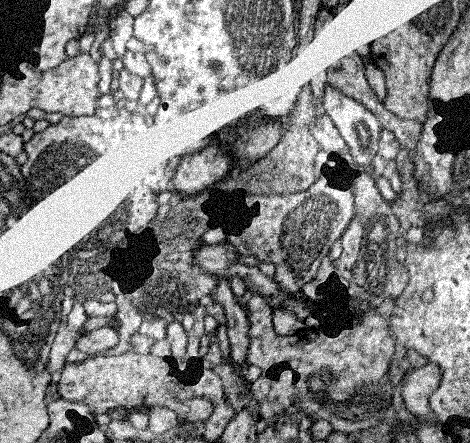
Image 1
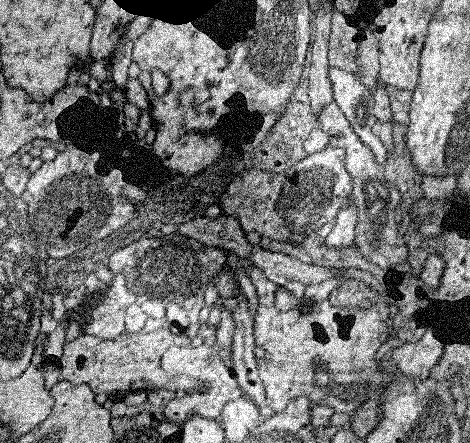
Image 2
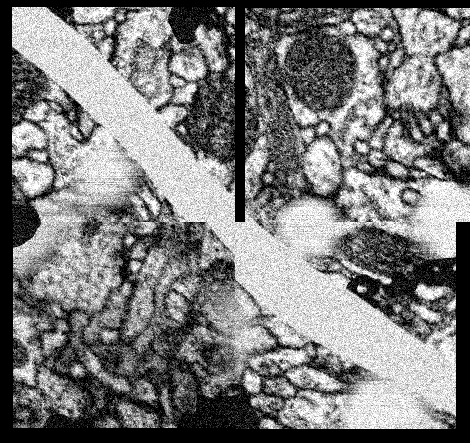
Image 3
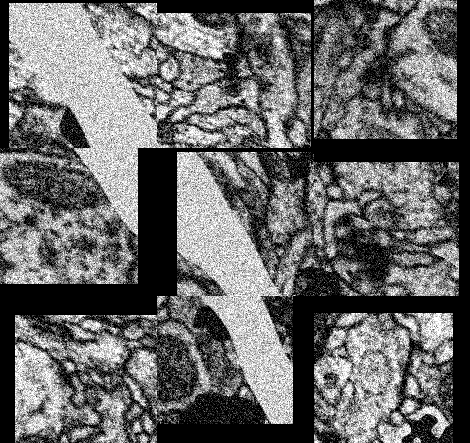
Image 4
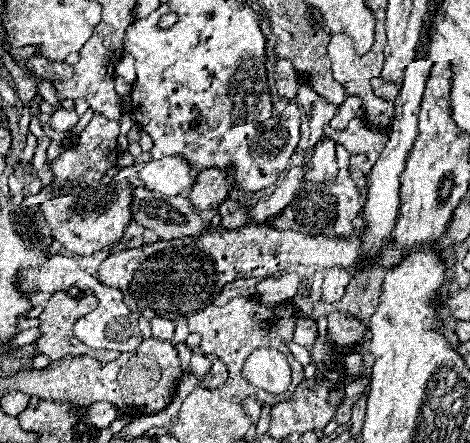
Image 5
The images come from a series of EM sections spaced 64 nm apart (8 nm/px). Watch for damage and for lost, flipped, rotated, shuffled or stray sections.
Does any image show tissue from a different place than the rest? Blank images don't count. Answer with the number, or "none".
none

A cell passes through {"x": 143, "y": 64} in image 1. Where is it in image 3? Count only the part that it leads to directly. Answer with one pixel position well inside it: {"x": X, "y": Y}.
{"x": 395, "y": 170}

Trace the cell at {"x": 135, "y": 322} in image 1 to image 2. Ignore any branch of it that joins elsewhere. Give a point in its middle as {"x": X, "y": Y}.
{"x": 104, "y": 319}

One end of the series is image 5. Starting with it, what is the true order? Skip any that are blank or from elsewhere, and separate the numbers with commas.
5, 4, 3, 2, 1

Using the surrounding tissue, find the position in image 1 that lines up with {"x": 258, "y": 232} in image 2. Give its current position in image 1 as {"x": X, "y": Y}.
{"x": 262, "y": 262}

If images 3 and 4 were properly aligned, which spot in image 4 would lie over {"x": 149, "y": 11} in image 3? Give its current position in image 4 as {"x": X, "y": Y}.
{"x": 371, "y": 420}

